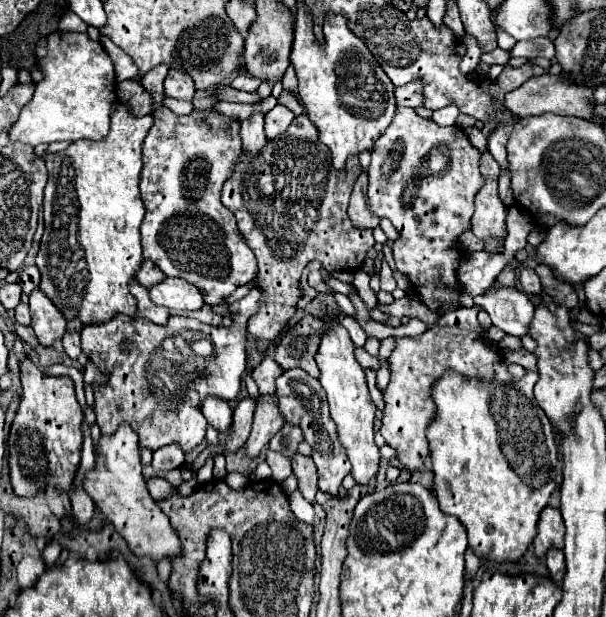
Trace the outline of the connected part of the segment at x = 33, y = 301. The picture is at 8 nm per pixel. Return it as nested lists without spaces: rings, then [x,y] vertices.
[[[34,290],[30,294],[30,314],[34,334],[38,336],[38,342],[42,342],[42,346],[54,346],[54,342],[62,340],[62,334],[66,332],[66,320],[40,290]]]

